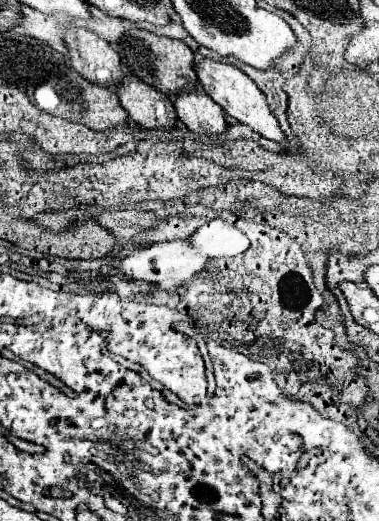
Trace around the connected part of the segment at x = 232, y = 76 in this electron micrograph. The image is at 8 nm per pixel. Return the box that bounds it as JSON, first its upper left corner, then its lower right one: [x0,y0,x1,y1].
[196,58,286,142]

